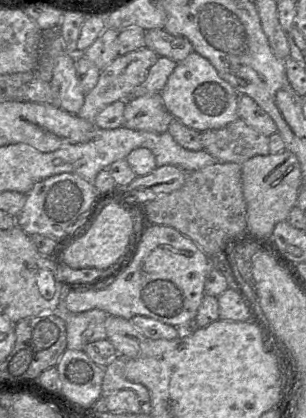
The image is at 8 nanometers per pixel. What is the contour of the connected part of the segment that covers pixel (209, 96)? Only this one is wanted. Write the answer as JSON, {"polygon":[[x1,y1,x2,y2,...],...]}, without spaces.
{"polygon":[[195,51,177,63,160,94,165,109,174,119,199,132,225,127,239,118,240,95,220,77,209,60]]}

